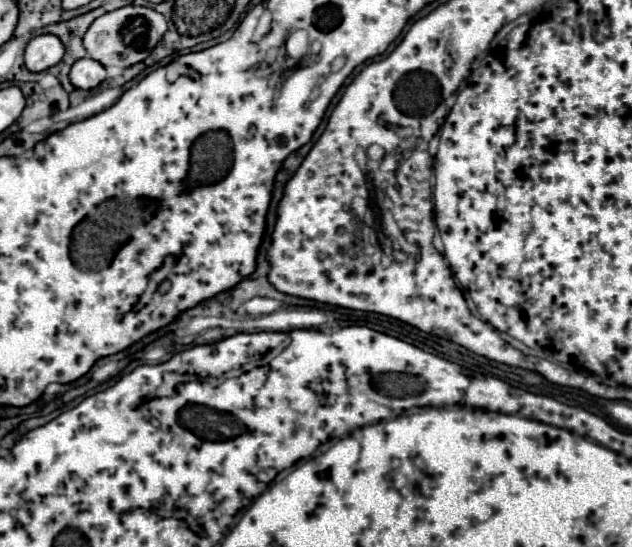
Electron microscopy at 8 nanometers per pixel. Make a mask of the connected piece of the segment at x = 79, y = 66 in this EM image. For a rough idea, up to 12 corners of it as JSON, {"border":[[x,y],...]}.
{"border":[[92,58],[70,70],[74,88],[92,90],[106,80],[106,68]]}

